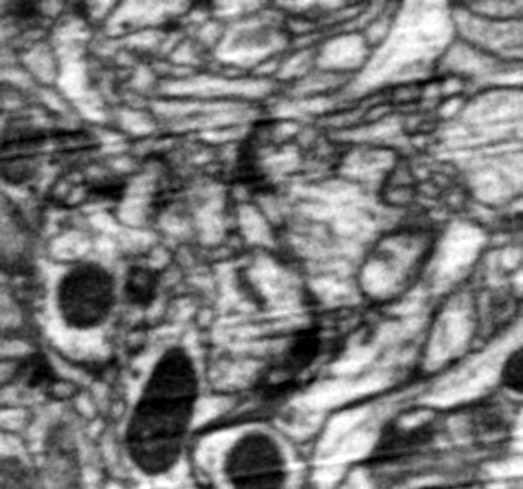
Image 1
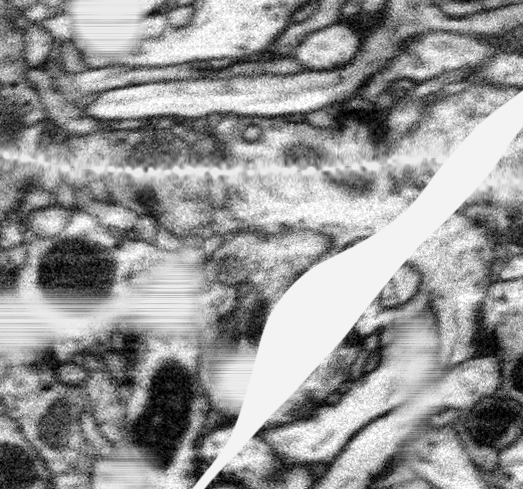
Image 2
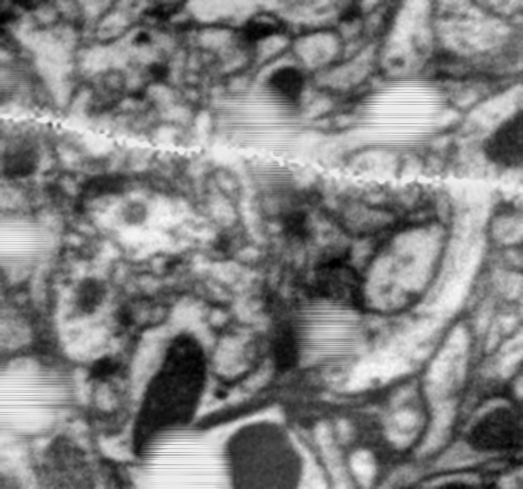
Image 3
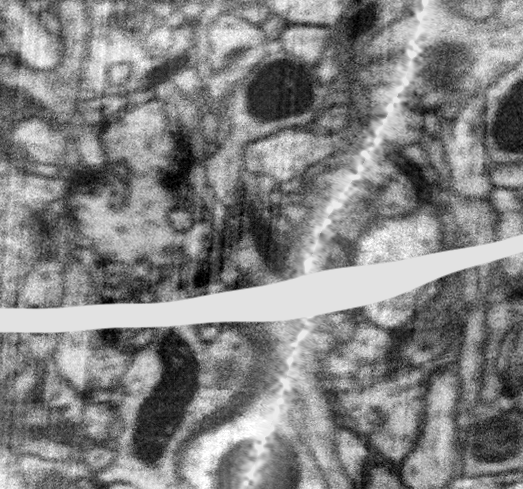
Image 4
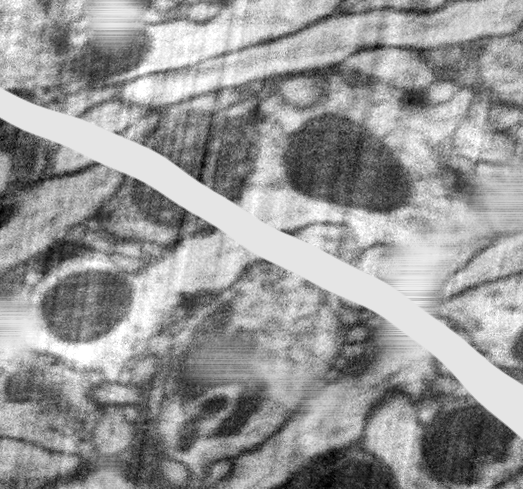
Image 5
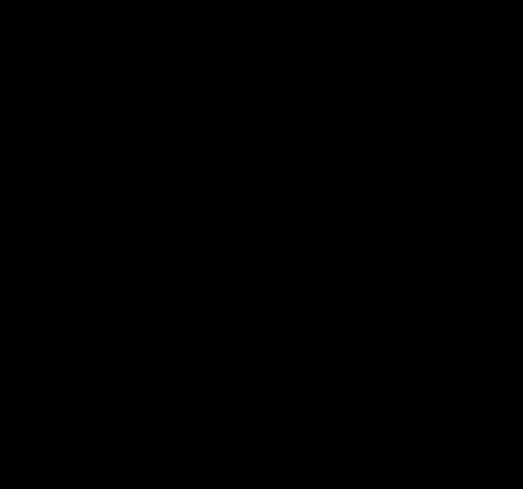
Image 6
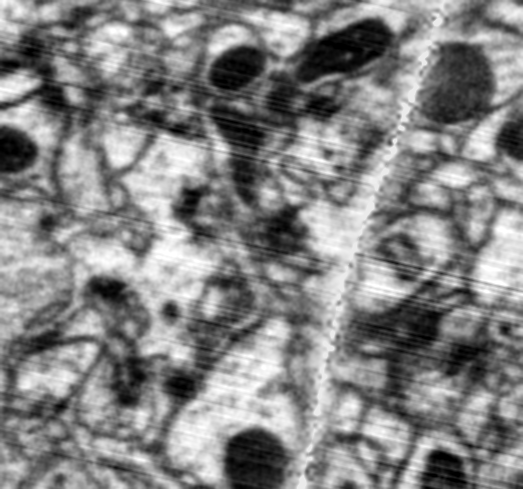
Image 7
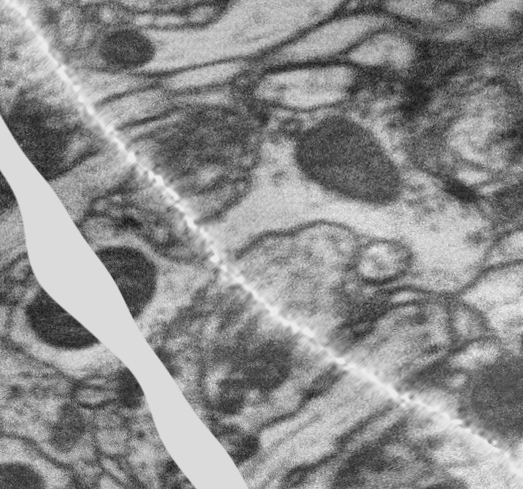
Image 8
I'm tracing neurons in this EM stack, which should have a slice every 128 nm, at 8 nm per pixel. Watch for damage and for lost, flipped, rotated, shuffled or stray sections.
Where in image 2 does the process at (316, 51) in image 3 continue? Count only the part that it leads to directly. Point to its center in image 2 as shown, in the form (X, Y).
(329, 49)

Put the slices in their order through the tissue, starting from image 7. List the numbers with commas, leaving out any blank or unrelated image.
7, 4, 3, 1, 2, 8, 5

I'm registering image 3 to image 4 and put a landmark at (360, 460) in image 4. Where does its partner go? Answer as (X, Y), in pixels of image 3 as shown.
(362, 456)

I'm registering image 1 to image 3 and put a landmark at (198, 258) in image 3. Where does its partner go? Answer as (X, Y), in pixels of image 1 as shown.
(191, 257)

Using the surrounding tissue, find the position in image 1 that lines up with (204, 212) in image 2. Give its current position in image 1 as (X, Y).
(217, 229)

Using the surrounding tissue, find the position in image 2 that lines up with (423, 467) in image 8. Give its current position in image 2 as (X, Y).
(413, 482)

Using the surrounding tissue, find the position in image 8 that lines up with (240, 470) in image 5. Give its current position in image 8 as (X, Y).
(266, 452)

